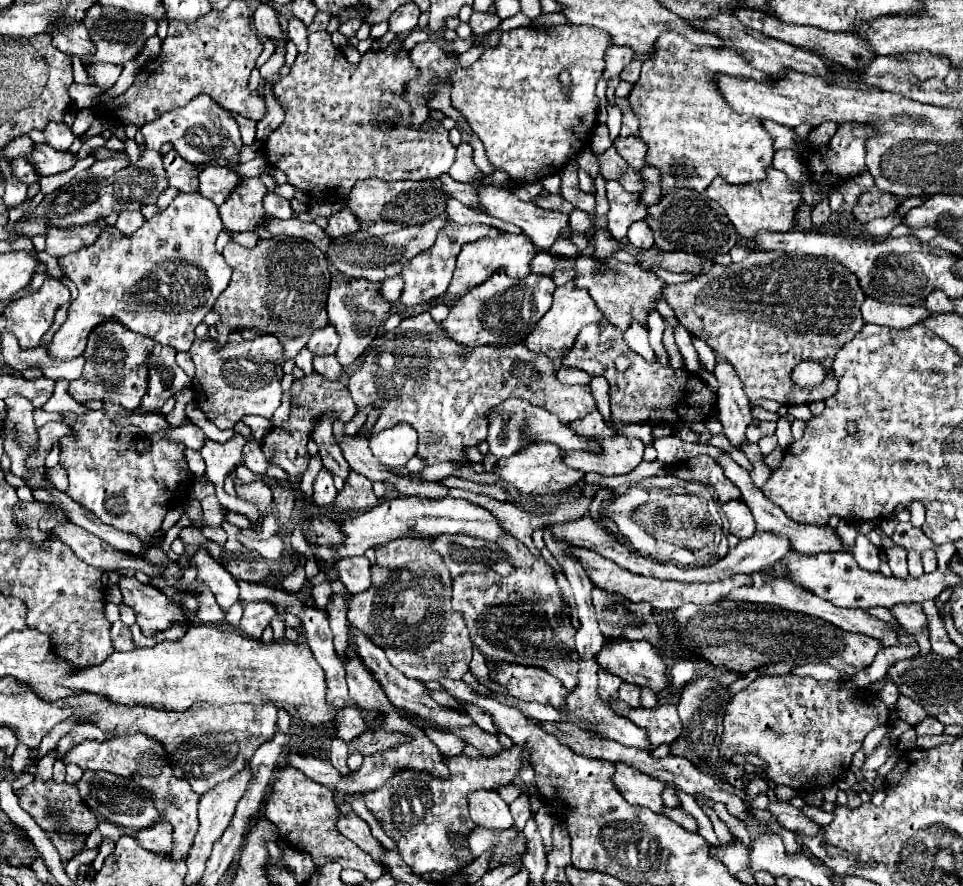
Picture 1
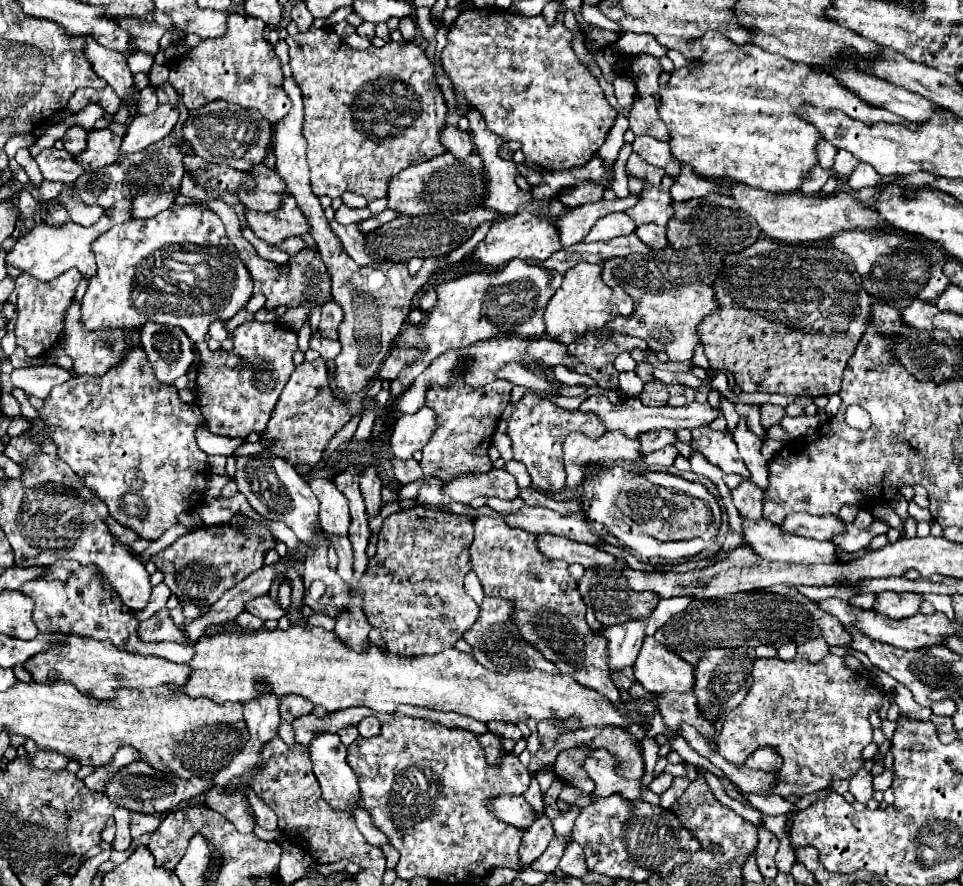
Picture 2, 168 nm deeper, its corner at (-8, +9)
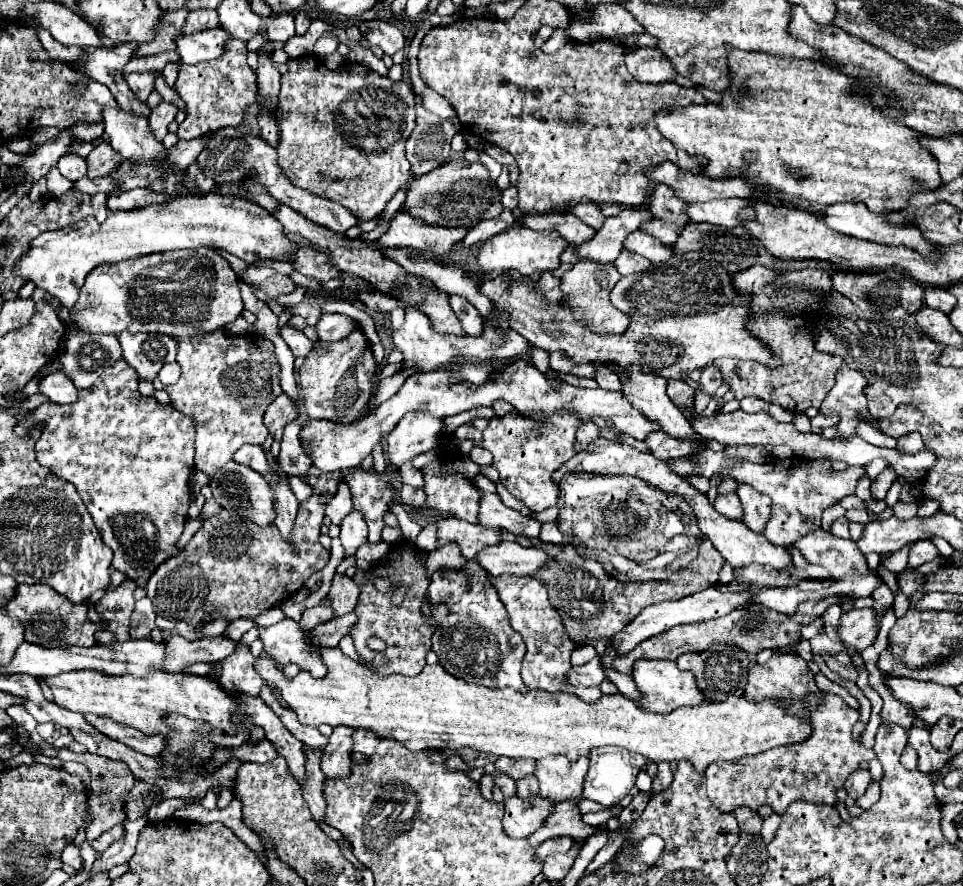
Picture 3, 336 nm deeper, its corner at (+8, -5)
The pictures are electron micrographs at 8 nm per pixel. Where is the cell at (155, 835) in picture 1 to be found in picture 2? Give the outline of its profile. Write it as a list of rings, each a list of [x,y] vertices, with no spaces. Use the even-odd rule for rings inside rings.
[[[134,814],[130,822],[130,834],[132,838],[140,838],[144,834],[154,834],[156,828],[160,828],[160,816],[140,816]]]

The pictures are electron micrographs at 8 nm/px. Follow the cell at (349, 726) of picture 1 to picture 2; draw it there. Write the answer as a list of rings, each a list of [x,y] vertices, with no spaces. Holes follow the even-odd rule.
[[[368,716],[368,718],[360,720],[358,732],[360,732],[362,736],[376,736],[376,734],[380,732],[380,722],[378,722],[374,716]]]

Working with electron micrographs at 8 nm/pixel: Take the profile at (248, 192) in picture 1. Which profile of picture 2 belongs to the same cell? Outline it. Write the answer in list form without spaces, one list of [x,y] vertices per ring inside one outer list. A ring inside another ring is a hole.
[[[282,194],[280,208],[274,212],[256,212],[244,208],[248,228],[268,244],[278,244],[288,236],[302,236],[308,232],[308,222],[290,194]]]

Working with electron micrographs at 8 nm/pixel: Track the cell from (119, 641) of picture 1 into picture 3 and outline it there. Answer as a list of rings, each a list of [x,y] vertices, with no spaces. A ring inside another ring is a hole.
[[[142,598],[135,603],[130,619],[130,638],[148,638],[150,630],[156,626],[156,612],[150,598]]]

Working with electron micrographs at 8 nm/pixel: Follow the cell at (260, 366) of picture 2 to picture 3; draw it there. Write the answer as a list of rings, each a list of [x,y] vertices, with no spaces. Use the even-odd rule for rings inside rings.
[[[224,328],[204,334],[196,342],[180,342],[176,362],[182,368],[180,380],[164,390],[176,410],[194,418],[196,470],[212,476],[232,460],[240,446],[262,444],[268,436],[268,428],[262,424],[264,410],[276,394],[282,394],[274,346],[262,336],[228,336]]]

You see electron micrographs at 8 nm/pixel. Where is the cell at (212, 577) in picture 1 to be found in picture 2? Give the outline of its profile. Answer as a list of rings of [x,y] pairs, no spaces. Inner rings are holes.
[[[268,594],[258,596],[258,598],[252,598],[248,604],[244,604],[244,608],[246,608],[248,612],[252,612],[254,616],[262,618],[262,620],[270,620],[270,618],[278,620],[278,618],[282,618],[282,616],[286,614],[280,606],[276,606],[276,604],[272,602],[272,598],[270,598]]]

